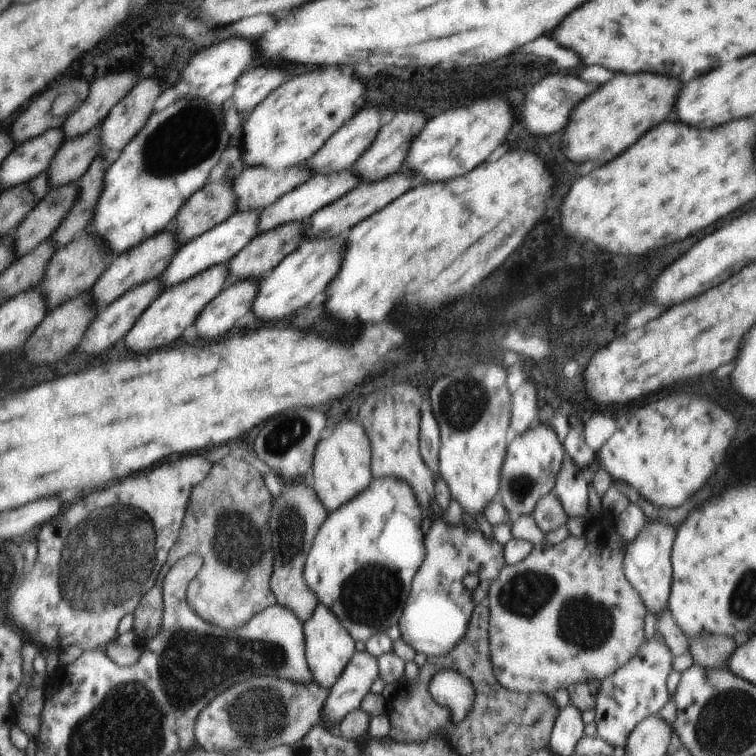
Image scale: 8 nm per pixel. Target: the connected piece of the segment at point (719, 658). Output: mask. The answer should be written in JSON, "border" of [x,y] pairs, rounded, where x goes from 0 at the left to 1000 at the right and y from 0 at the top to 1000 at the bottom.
{"border":[[[931,837],[910,844],[917,876],[935,885],[958,885],[959,873],[971,862],[974,851],[963,840]]]}

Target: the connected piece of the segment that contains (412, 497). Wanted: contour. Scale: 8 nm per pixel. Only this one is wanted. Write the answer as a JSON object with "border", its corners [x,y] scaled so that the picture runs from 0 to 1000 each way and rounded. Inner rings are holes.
{"border":[[[492,631],[489,640],[478,652],[474,652],[466,661],[456,664],[444,675],[435,677],[431,688],[421,700],[413,722],[406,730],[402,747],[402,765],[407,775],[418,784],[422,798],[430,799],[447,816],[452,828],[463,837],[463,841],[466,841],[470,848],[476,847],[476,849],[483,851],[493,839],[511,837],[513,831],[528,825],[537,792],[541,790],[544,782],[542,772],[546,771],[546,765],[562,738],[562,698],[563,692],[560,685],[558,671],[549,651],[544,647],[542,639],[532,634],[525,634],[524,631]]]}

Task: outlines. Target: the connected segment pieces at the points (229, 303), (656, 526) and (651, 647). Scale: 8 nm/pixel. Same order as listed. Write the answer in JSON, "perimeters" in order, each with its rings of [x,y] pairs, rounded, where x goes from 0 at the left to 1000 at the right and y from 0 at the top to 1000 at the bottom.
{"perimeters":[[[[347,368],[317,369],[303,373],[302,378],[265,414],[265,421],[259,426],[262,442],[278,450],[296,444],[320,418],[325,418],[333,410],[345,370]]],[[[856,688],[841,712],[825,724],[824,750],[828,765],[851,791],[852,802],[864,810],[868,817],[869,812],[878,803],[884,803],[882,799],[885,798],[890,766],[888,728],[889,717],[893,713],[892,704],[894,704],[894,698],[881,689]]],[[[862,843],[852,845],[845,861],[824,882],[800,894],[794,902],[787,926],[787,955],[790,972],[811,988],[825,988],[836,964],[853,950],[870,946],[889,925],[884,917],[884,892],[889,886],[889,861]]]]}

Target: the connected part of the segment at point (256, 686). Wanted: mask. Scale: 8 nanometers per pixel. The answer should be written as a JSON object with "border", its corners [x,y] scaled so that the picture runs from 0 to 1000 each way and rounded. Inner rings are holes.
{"border":[[[336,894],[331,899],[323,899],[317,905],[304,907],[296,913],[291,921],[286,921],[263,942],[258,955],[259,987],[276,995],[283,995],[291,987],[304,987],[304,989],[333,989],[349,995],[365,987],[388,985],[394,979],[402,976],[405,970],[417,959],[425,955],[425,937],[437,918],[437,911],[418,905],[392,906],[381,898],[366,894]]]}

